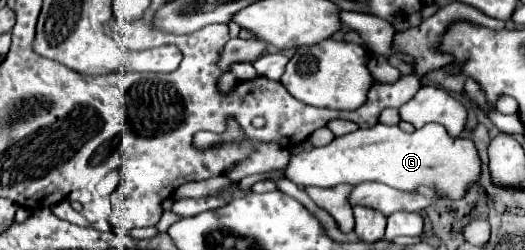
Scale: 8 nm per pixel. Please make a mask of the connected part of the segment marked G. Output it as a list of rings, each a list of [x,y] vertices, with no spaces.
[[[429,123],[423,129],[405,133],[399,125],[375,125],[371,129],[357,129],[343,137],[335,137],[325,147],[313,151],[291,153],[285,167],[285,177],[295,185],[335,187],[339,183],[363,183],[381,181],[401,191],[415,191],[419,185],[435,187],[439,197],[461,199],[471,183],[479,179],[481,161],[477,149],[469,139],[451,137],[437,123]]]

